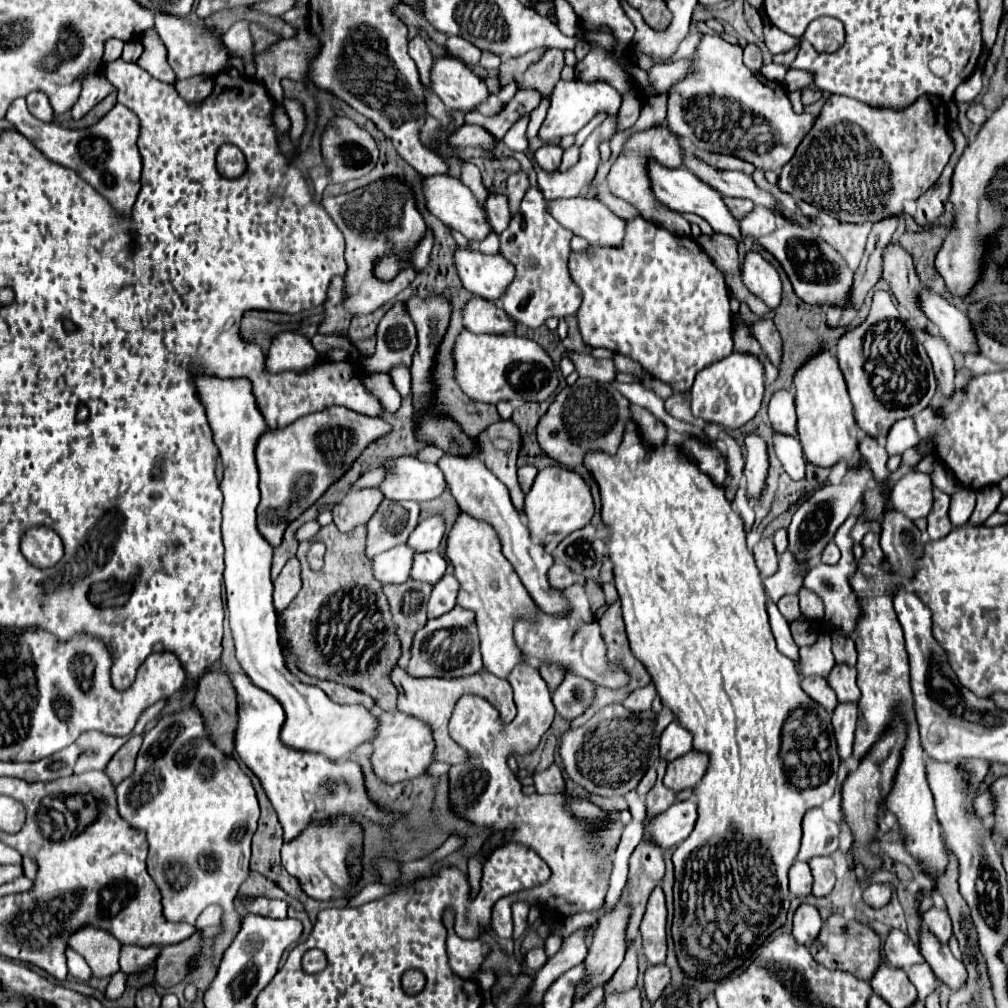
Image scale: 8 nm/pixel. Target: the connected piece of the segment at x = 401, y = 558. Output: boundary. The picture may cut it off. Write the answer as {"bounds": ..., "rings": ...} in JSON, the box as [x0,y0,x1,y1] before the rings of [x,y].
{"bounds":[371,544,413,584],"rings":[[[405,544],[395,546],[371,560],[373,564],[373,576],[381,584],[403,584],[409,578],[411,570],[411,558],[413,550]]]}

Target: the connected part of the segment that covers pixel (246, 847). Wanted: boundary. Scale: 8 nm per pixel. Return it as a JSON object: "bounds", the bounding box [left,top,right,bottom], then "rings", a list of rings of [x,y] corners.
{"bounds":[117,706,259,967],"rings":[[[189,706],[183,712],[163,716],[157,726],[145,734],[143,746],[137,754],[137,770],[131,778],[123,780],[117,790],[117,810],[119,816],[129,822],[129,826],[147,834],[147,872],[161,892],[163,914],[167,920],[193,924],[195,918],[209,904],[217,904],[223,908],[221,932],[216,936],[218,951],[212,951],[211,957],[212,963],[218,967],[241,924],[239,914],[233,906],[233,898],[247,878],[251,838],[257,830],[259,820],[259,804],[251,778],[239,768],[235,758],[223,756],[207,740],[201,714],[193,706]]]}

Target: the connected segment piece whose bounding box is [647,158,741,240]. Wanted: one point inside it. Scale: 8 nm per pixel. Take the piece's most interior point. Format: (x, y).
(677, 188)

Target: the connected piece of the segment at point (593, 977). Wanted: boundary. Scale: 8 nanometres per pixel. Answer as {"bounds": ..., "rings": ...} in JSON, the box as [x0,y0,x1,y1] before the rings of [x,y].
{"bounds":[575,904,627,1002],"rings":[[[619,904],[615,910],[601,916],[589,952],[583,960],[585,976],[575,990],[575,1002],[583,1000],[593,988],[603,986],[615,970],[621,966],[625,956],[625,926],[627,926],[627,906]]]}

